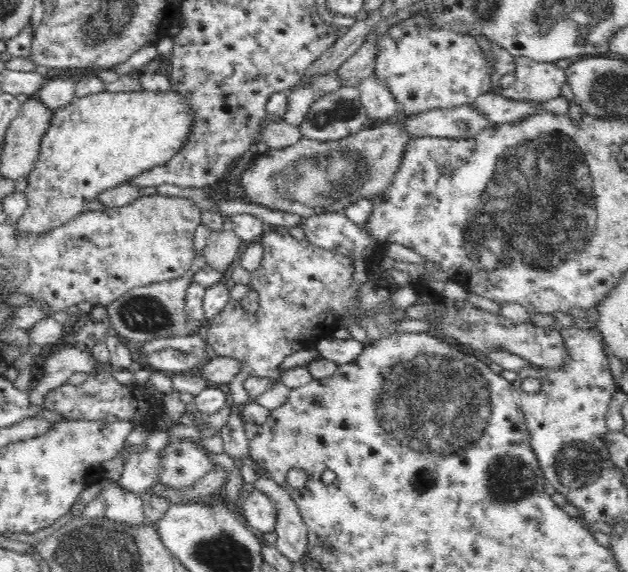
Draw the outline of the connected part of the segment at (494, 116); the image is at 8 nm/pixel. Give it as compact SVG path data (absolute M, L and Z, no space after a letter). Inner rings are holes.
M496 90L480 95L471 105L483 119L494 124L515 122L543 109L543 102L514 101Z

